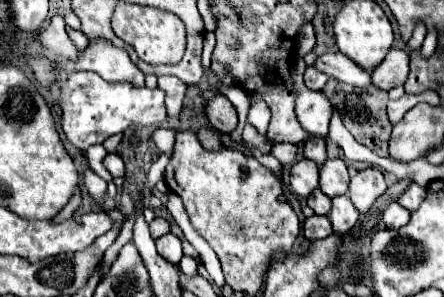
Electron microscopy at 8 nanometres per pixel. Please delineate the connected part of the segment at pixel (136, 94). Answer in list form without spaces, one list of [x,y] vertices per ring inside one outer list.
[[[72,72],[62,84],[60,98],[56,102],[60,106],[60,122],[64,136],[80,150],[86,150],[92,144],[102,144],[108,136],[122,134],[130,128],[140,126],[162,126],[166,120],[164,92],[160,88],[148,90],[134,88],[132,84],[110,84],[102,80],[94,72]]]

